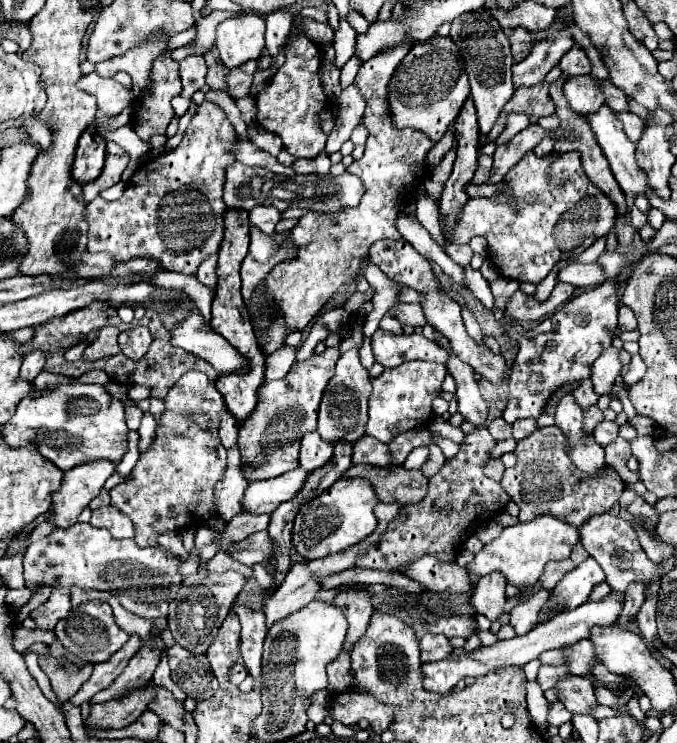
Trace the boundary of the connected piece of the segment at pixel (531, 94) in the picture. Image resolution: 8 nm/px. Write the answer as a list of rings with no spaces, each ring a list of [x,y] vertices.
[[[542,81],[532,89],[518,89],[514,97],[506,103],[506,113],[524,113],[524,115],[554,115],[554,101],[548,95],[548,83]]]

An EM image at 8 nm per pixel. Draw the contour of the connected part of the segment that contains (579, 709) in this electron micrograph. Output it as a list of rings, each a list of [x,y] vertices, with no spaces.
[[[564,675],[554,685],[554,691],[570,713],[590,713],[590,709],[598,705],[592,691],[592,681],[588,677]]]

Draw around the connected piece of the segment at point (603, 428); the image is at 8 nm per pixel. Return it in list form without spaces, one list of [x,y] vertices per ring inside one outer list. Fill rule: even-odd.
[[[602,421],[596,429],[593,431],[593,436],[596,437],[596,441],[606,447],[608,443],[616,441],[618,439],[618,425],[612,423],[612,421]]]

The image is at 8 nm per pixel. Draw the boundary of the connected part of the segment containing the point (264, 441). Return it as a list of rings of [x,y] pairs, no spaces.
[[[328,347],[318,357],[294,363],[288,373],[290,377],[280,381],[266,381],[266,385],[258,389],[258,405],[240,423],[238,437],[240,469],[248,481],[274,479],[298,467],[300,439],[306,433],[316,431],[320,399],[328,381],[334,377],[334,365],[340,355],[342,353],[338,347]]]

